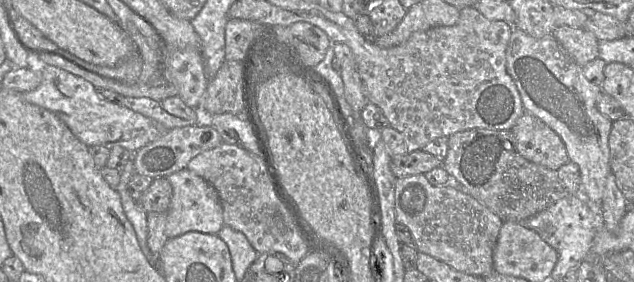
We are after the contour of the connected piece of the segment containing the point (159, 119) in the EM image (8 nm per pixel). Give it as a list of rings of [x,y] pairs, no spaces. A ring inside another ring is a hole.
[[[123,96],[119,105],[122,105],[154,120],[165,130],[190,126],[190,123],[187,120],[169,114],[162,108],[160,102],[150,98]]]

